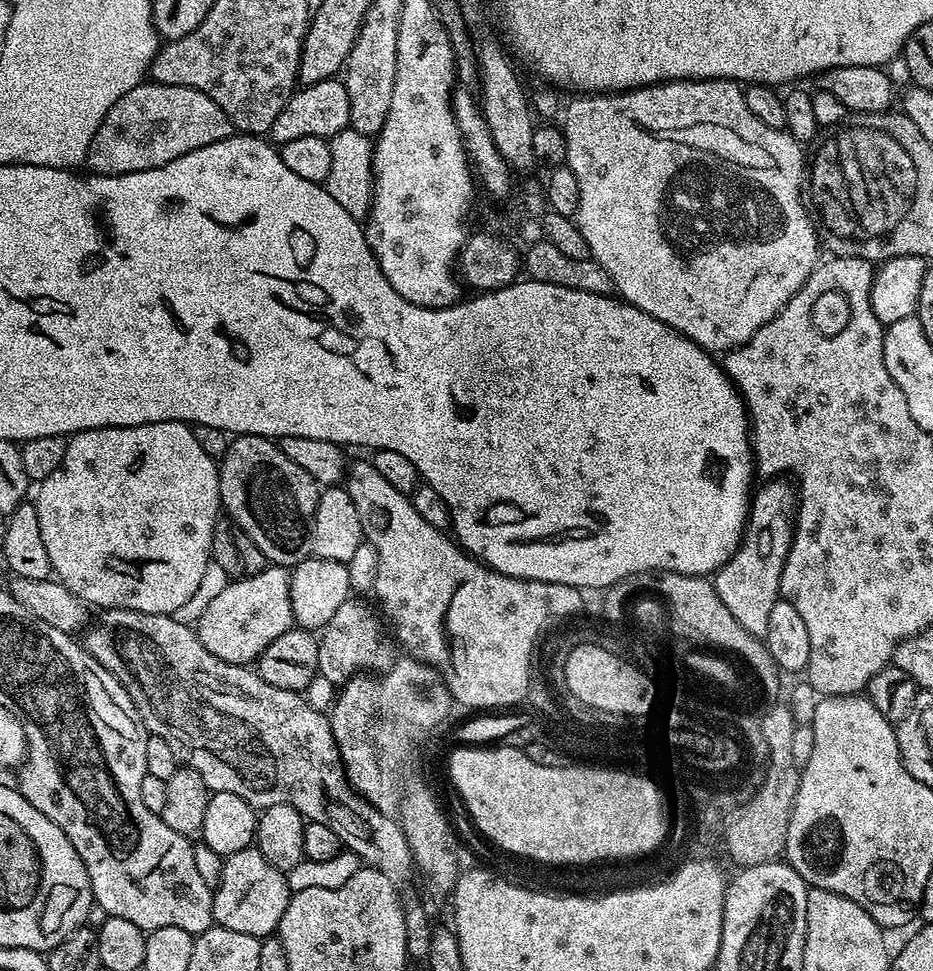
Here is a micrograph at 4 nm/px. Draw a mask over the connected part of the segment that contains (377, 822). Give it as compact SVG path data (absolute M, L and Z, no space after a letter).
M109 608L101 611L97 616L100 617L98 617L97 620L95 617L95 619L87 625L86 631L83 633L82 647L84 647L99 664L106 666L106 670L110 670L110 674L114 674L114 678L118 678L118 682L122 682L122 686L126 686L126 694L130 694L130 698L134 702L136 715L140 723L148 729L151 735L163 738L163 740L170 745L170 750L174 750L177 761L179 761L183 767L192 768L198 774L202 774L202 782L206 782L209 793L225 792L226 794L238 794L238 798L242 798L257 810L263 810L270 806L289 804L299 810L305 821L322 822L322 826L330 826L330 830L334 830L334 834L338 834L341 845L343 845L347 851L353 852L367 867L376 868L382 874L393 878L408 876L411 872L414 872L412 854L400 824L397 823L391 815L381 813L379 809L373 806L372 802L364 799L364 797L349 784L347 774L344 772L344 764L340 760L339 746L336 745L334 734L331 732L329 717L325 715L324 712L323 714L320 713L314 705L307 704L307 702L303 700L305 697L301 695L301 693L291 692L278 686L270 686L270 682L262 679L259 671L253 670L251 667L243 664L222 662L220 658L214 658L214 654L210 654L210 652L202 646L202 642L196 637L195 631L193 631L189 625L178 622L175 615L142 614L134 610Z

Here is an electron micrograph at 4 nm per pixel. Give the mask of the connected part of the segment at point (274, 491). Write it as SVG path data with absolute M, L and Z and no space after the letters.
M237 435L236 440L224 452L224 457L219 457L218 471L220 474L220 506L226 513L227 519L233 520L245 534L254 542L254 546L258 546L258 550L262 550L265 561L272 566L295 566L301 564L303 560L309 559L313 555L312 549L312 524L316 520L316 507L318 506L318 498L320 497L322 488L317 484L314 478L310 478L310 474L306 474L306 470L302 470L302 466L298 466L298 462L290 462L290 458L286 458L286 454L282 454L279 443L275 439L266 436L242 436Z

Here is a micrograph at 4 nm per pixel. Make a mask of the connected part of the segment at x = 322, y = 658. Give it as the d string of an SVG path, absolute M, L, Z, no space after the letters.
M352 598L345 600L334 617L330 618L330 622L324 624L317 637L319 642L317 673L336 684L346 682L357 673L385 672L392 667L398 657L397 643L386 631L377 613L354 600Z

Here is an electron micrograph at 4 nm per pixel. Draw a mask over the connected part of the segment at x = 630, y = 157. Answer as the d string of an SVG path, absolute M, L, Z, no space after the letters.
M670 80L670 81L667 81L667 82L665 82L665 83L663 83L663 84L650 84L650 85L648 85L648 87L647 87L647 88L630 88L630 89L628 89L628 91L627 91L627 92L613 92L613 93L611 93L611 94L580 94L580 95L577 95L577 96L576 96L576 97L575 97L575 98L576 98L576 99L577 99L577 100L572 100L572 101L570 101L570 102L569 102L569 104L568 104L568 121L566 121L566 122L565 122L565 124L562 124L562 131L563 131L563 134L564 134L564 151L565 151L565 153L566 153L566 167L567 167L567 168L569 168L569 170L570 170L570 171L572 171L572 173L573 173L573 174L574 174L574 178L578 178L578 190L579 190L579 191L580 191L580 205L579 205L579 206L578 206L578 210L577 210L577 211L576 211L576 215L575 215L575 217L574 217L574 219L575 219L575 221L576 221L576 225L577 225L577 226L578 226L578 227L580 227L580 229L581 229L581 230L582 230L582 240L585 240L585 241L586 241L586 242L590 242L590 256L591 256L591 259L594 259L594 260L596 260L596 261L598 261L598 262L599 262L599 264L600 264L600 265L602 265L602 266L603 266L603 268L605 268L605 270L606 270L606 271L608 271L608 273L609 273L609 274L610 274L610 278L611 278L611 279L612 279L612 287L613 287L613 289L615 289L615 291L616 291L616 292L617 292L617 293L619 293L619 295L620 295L620 296L621 296L621 297L623 297L623 299L624 299L624 300L625 300L625 301L627 301L627 303L630 303L630 304L632 304L632 305L633 305L633 306L635 306L635 308L641 308L641 310L643 310L643 311L644 311L644 312L645 312L645 313L646 313L646 314L650 314L650 315L651 315L651 316L653 316L653 317L654 317L654 318L658 318L658 319L659 319L659 320L660 320L660 321L661 321L661 322L662 322L662 323L663 323L663 324L668 324L668 325L669 325L669 326L671 326L671 328L673 328L673 330L675 330L675 331L676 331L676 332L681 332L681 334L683 334L683 336L685 336L685 337L686 337L686 338L690 338L690 339L691 339L691 340L693 340L693 341L694 341L694 343L696 343L696 344L697 344L697 346L698 346L698 347L700 347L700 348L703 348L703 349L704 349L704 351L705 351L705 352L707 352L707 353L709 353L709 354L717 354L717 353L716 353L716 352L720 352L720 353L719 353L719 354L727 354L727 353L729 353L729 352L731 352L731 351L732 351L732 349L733 349L733 348L740 348L740 347L742 347L742 346L743 346L743 344L744 344L744 343L746 343L746 342L747 342L747 340L750 340L750 339L752 339L752 336L753 336L753 335L754 335L754 334L758 334L758 330L759 330L759 329L760 329L760 328L761 328L761 327L762 327L762 326L766 326L766 322L770 322L770 321L771 321L771 320L773 320L773 319L774 319L774 317L775 317L775 316L776 316L776 315L778 315L778 313L780 313L780 312L781 312L781 311L782 311L782 310L783 310L783 308L784 308L784 307L785 307L785 306L786 306L786 302L790 302L790 298L794 298L794 294L795 294L795 293L796 293L796 292L797 292L797 291L798 291L798 290L799 290L799 289L800 289L800 287L802 287L802 286L803 286L803 285L804 285L804 283L805 283L805 282L806 282L806 278L807 278L807 277L808 277L808 276L809 276L809 274L811 274L811 273L812 273L812 271L813 271L813 270L815 270L815 269L816 269L816 266L817 266L817 264L819 264L819 263L821 263L821 260L822 260L822 255L821 255L821 256L820 256L820 252L821 252L821 253L822 253L822 240L821 240L821 237L820 237L820 236L819 236L819 235L818 235L818 228L817 228L817 225L816 225L816 224L815 224L815 223L814 223L814 220L813 220L813 224L814 224L814 225L812 225L812 220L811 220L811 218L810 218L810 217L808 217L808 212L807 212L807 210L806 210L806 209L804 209L804 204L803 204L803 202L802 202L802 201L800 201L800 167L802 167L802 166L803 166L803 164L804 164L804 167L805 167L805 164L806 164L806 156L805 156L805 160L804 160L804 152L805 152L805 149L804 149L804 148L803 148L803 147L802 147L802 145L801 145L801 144L799 144L799 143L798 143L798 142L797 142L797 141L796 141L796 140L795 140L795 139L794 139L794 137L793 137L793 136L789 136L789 135L788 135L788 133L787 133L787 131L784 131L784 130L781 130L781 129L778 129L778 128L771 128L771 127L770 127L770 126L766 126L766 122L758 122L758 118L754 118L754 114L750 114L750 106L746 106L746 98L745 98L745 97L744 97L744 88L743 88L743 87L741 87L741 85L740 85L740 84L739 84L739 83L737 83L737 81L734 81L734 80Z

